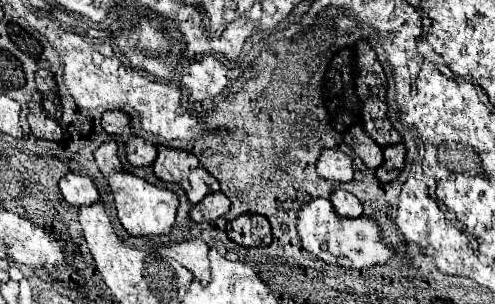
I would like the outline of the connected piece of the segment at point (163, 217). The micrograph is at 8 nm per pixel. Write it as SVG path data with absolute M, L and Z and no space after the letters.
M113 140L107 142L107 144L101 144L93 156L95 156L95 162L97 162L101 174L105 176L105 180L111 186L111 192L115 196L119 222L123 224L123 228L133 236L169 234L169 230L175 222L175 212L177 212L177 206L179 206L179 198L167 188L157 188L157 186L149 184L147 180L125 172L121 162L119 162L119 156L117 156L117 142L113 142Z

